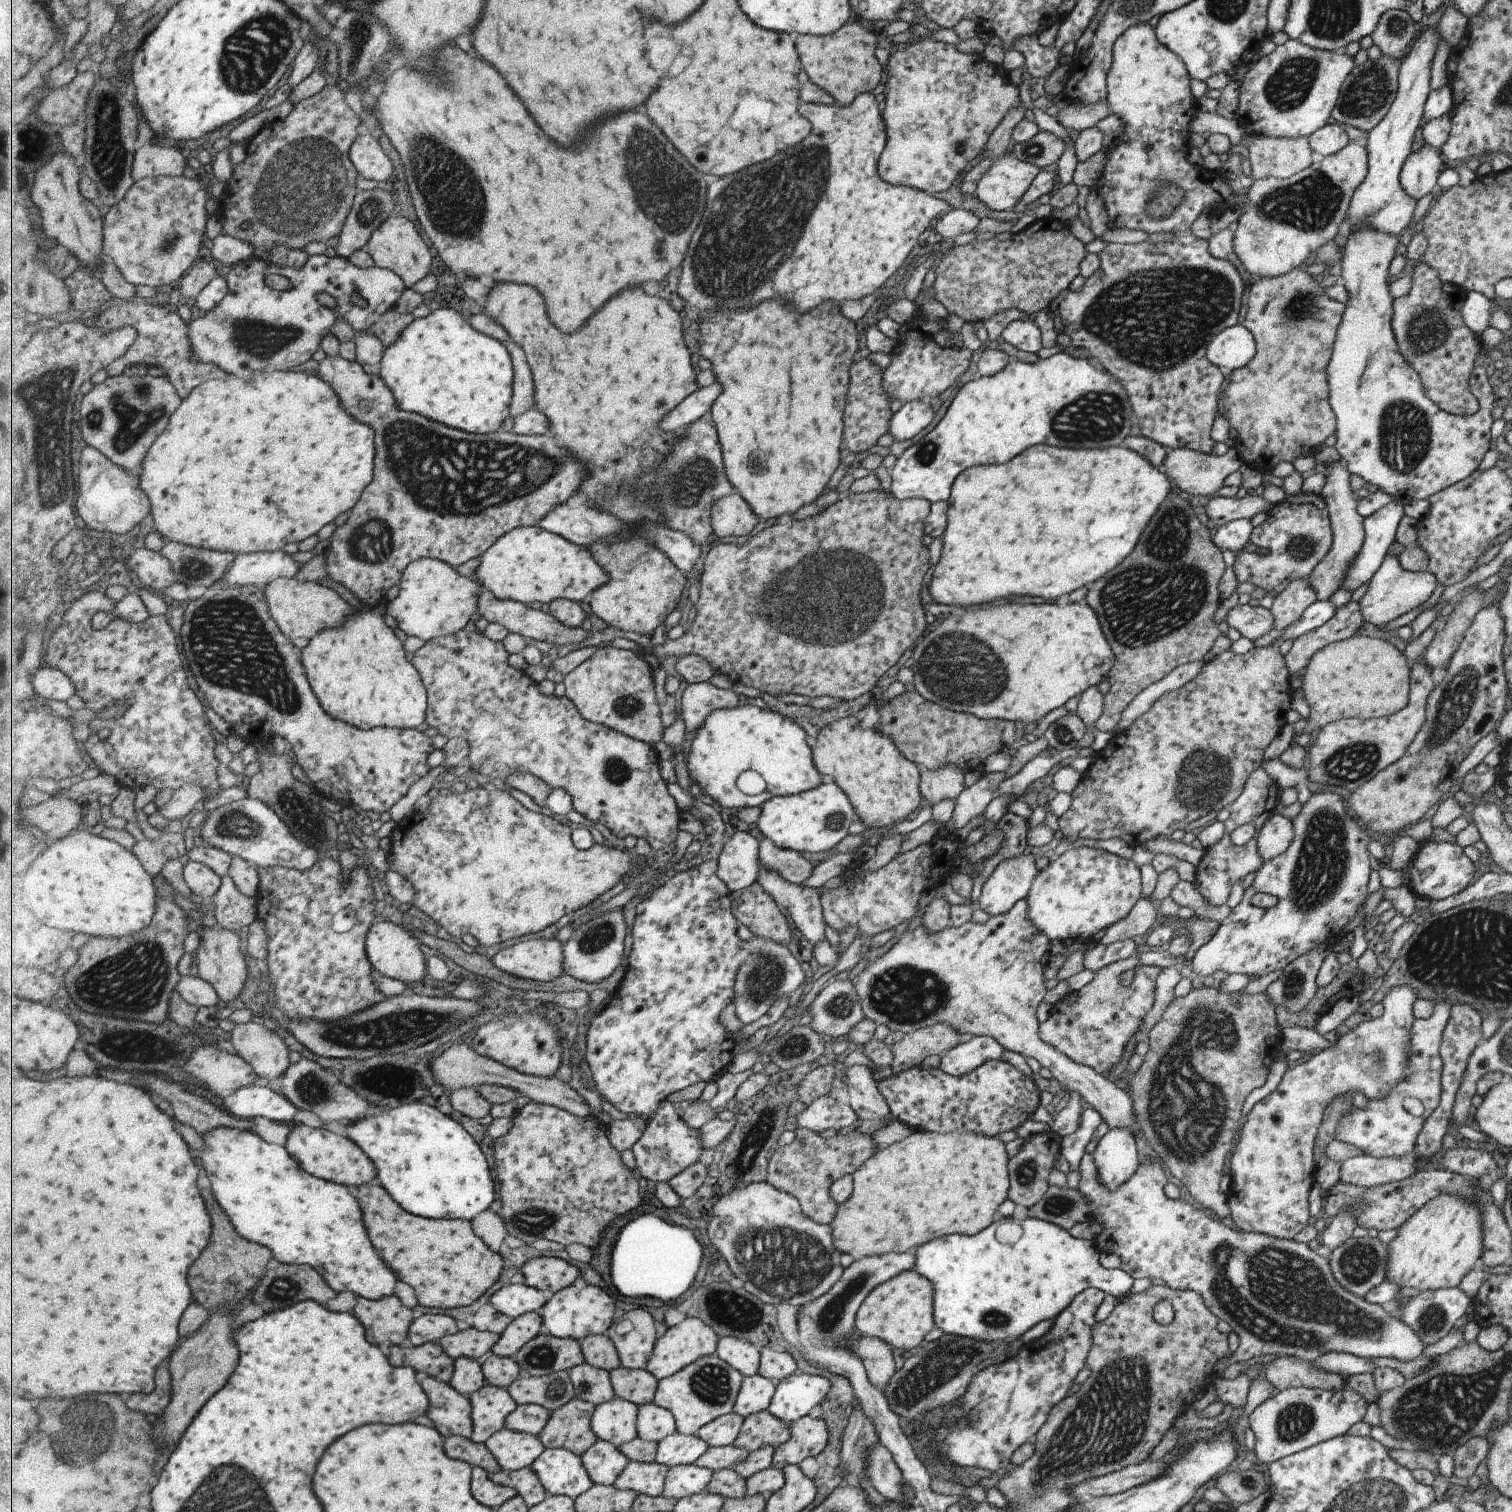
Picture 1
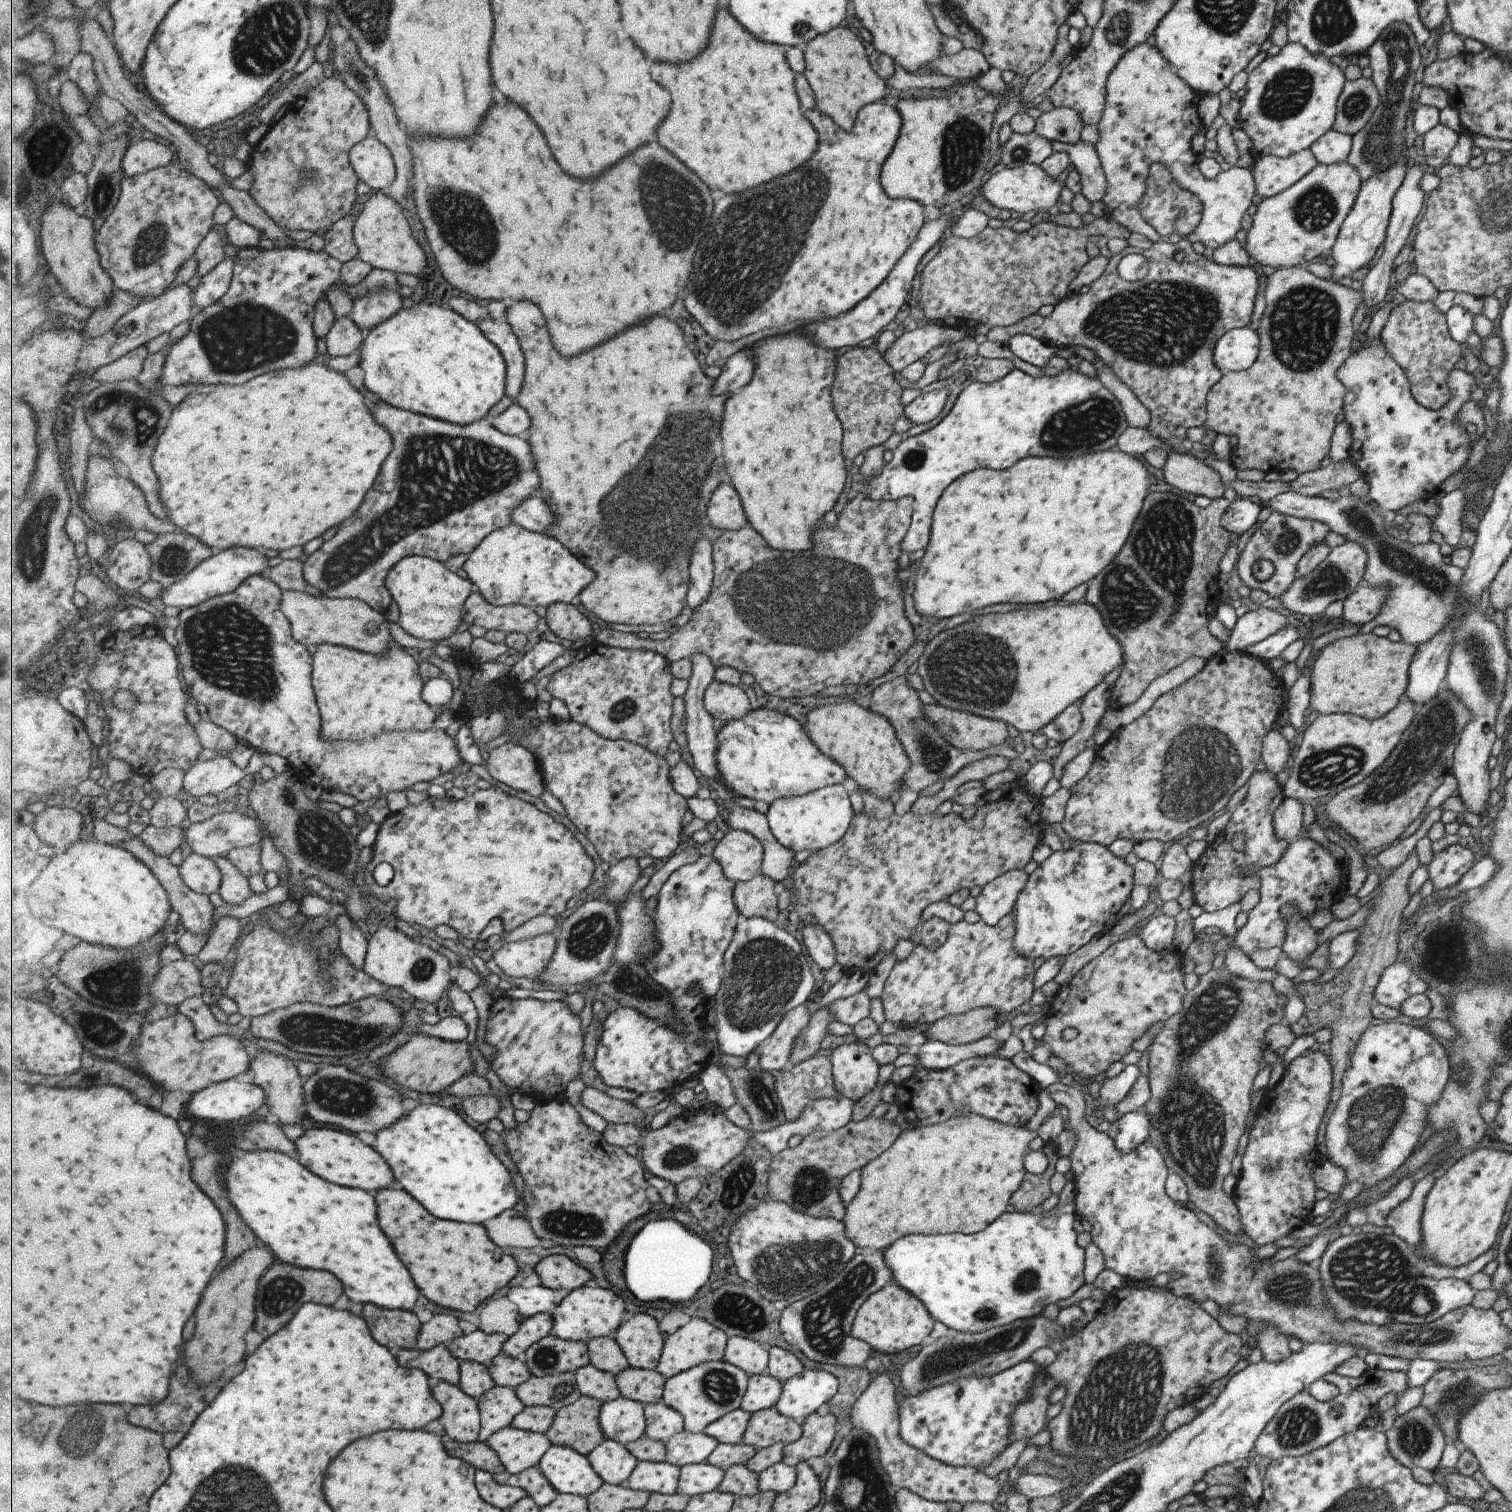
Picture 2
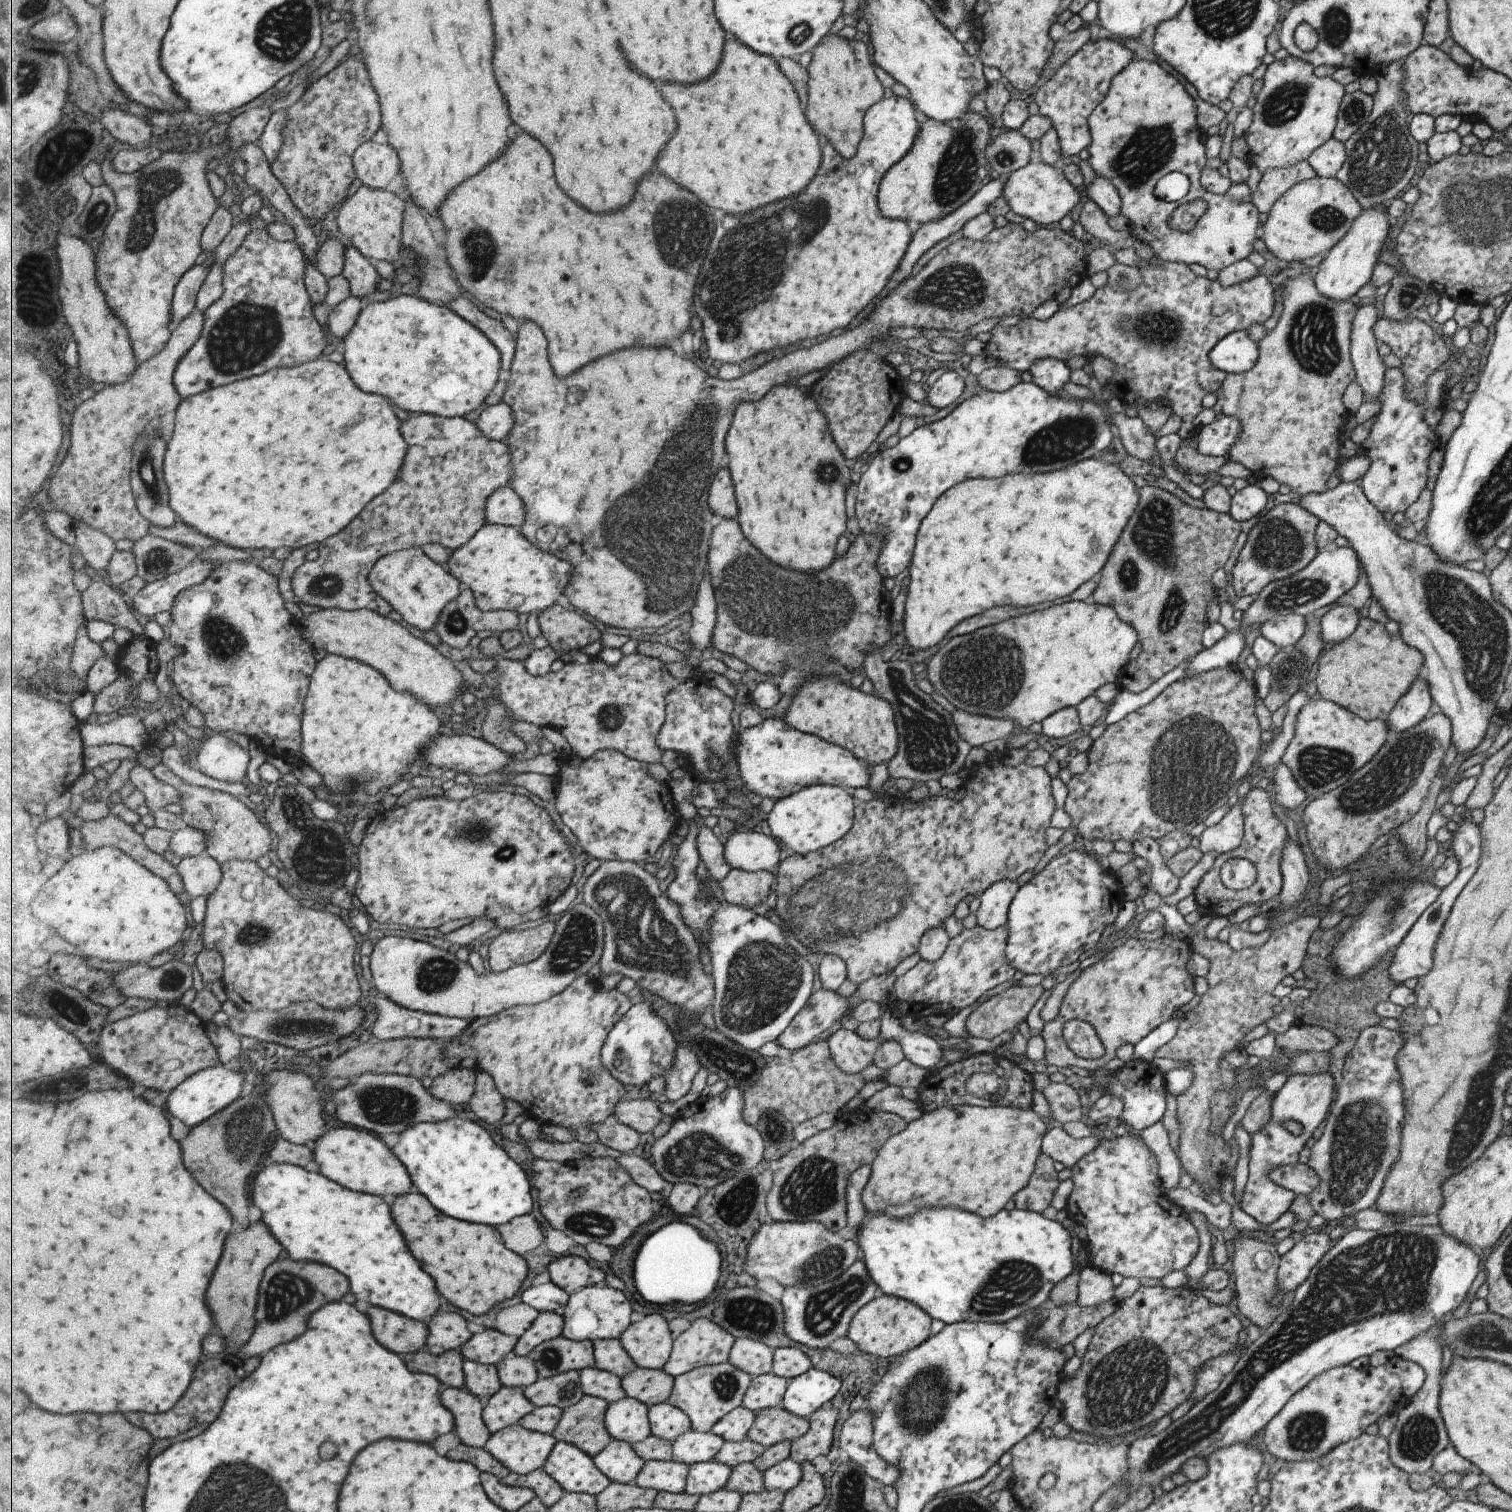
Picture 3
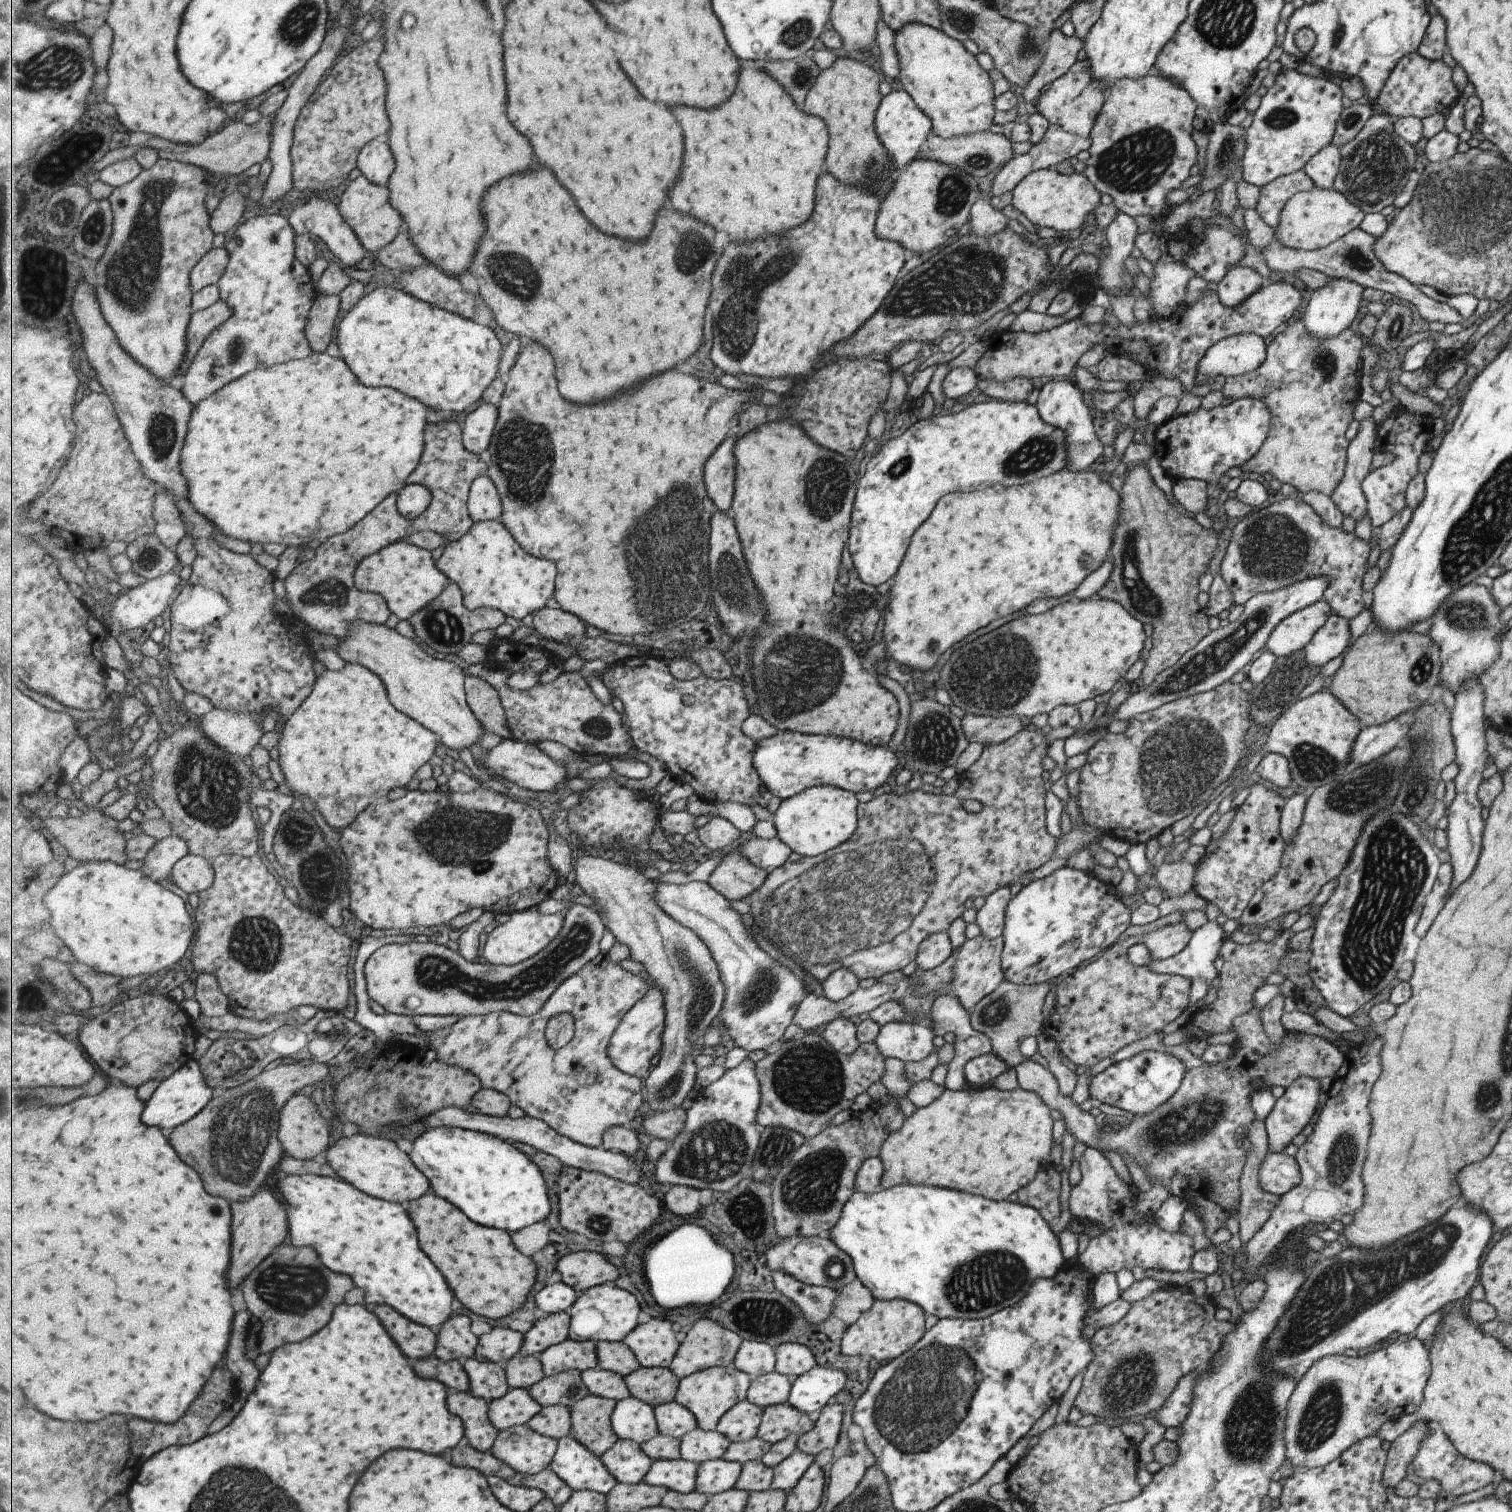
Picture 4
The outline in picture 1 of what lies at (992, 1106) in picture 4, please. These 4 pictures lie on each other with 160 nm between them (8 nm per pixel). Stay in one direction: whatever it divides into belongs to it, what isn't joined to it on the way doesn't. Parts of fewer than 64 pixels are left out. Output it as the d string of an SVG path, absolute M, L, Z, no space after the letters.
M916 1131L911 1136L904 1140L891 1144L884 1149L874 1152L857 1170L854 1170L850 1175L852 1178L852 1191L849 1198L837 1205L834 1212L832 1222L829 1223L829 1228L832 1229L832 1245L835 1251L840 1254L849 1254L851 1260L856 1261L861 1257L881 1256L887 1253L904 1253L905 1251L913 1250L919 1245L929 1242L930 1240L939 1239L942 1236L947 1236L953 1233L958 1235L972 1235L995 1220L997 1215L997 1206L1006 1199L1006 1192L1009 1186L1008 1177L1008 1156L1003 1149L1004 1144L996 1140L994 1137L984 1137L975 1135L974 1133L947 1133L939 1134L932 1132Z

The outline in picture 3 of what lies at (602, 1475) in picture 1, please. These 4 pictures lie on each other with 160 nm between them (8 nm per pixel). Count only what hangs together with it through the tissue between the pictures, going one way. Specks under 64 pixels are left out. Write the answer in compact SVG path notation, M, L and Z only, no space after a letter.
M613 1439L604 1451L594 1457L596 1465L613 1483L633 1483L646 1461L632 1444Z

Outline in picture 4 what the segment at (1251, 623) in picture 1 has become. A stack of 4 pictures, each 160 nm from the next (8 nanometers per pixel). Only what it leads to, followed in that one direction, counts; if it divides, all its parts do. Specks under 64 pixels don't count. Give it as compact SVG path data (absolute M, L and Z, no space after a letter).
M1325 598L1295 611L1273 627L1264 648L1276 658L1303 649L1330 613L1330 606Z

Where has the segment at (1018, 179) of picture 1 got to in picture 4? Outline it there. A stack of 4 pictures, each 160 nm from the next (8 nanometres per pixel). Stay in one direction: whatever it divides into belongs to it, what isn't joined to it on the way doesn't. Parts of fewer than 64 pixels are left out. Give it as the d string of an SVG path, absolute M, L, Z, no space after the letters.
M1039 169L1028 172L1011 190L1011 201L1021 217L1033 226L1052 228L1057 232L1079 232L1085 216L1092 213L1093 207L1099 204L1099 194L1089 184L1083 173L1064 175L1055 169Z

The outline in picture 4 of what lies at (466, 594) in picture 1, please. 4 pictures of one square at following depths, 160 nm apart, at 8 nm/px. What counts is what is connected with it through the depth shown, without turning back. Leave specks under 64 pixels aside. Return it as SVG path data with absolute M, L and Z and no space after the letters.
M407 540L397 541L381 552L365 558L355 575L356 585L362 591L379 593L387 606L400 620L409 621L419 611L426 610L451 583L450 578L437 566L430 550Z

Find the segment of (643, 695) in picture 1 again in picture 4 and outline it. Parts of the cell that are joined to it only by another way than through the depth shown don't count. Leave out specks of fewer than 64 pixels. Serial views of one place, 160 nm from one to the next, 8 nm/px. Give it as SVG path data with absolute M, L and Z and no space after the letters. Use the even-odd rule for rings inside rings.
M492 662L470 663L466 673L485 679L499 691L507 713L508 725L516 741L535 744L541 740L553 740L583 756L606 754L611 757L627 757L631 748L634 747L637 750L627 712L623 716L617 708L603 704L579 671L561 673L549 683L539 683L528 691L520 691L510 685L514 670L515 668L510 674L507 665L498 667ZM623 718L626 718L627 728L623 724Z

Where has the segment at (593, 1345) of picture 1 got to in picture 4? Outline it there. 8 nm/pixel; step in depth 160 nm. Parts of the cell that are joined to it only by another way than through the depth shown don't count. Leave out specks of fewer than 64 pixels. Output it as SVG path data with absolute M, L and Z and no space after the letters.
M625 1341L599 1342L598 1359L599 1368L621 1373L625 1377L642 1367L636 1353Z

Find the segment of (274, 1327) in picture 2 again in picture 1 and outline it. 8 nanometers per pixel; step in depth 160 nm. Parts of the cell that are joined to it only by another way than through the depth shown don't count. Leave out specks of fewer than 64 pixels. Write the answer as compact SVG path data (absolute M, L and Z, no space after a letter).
M281 1263L277 1268L271 1268L266 1272L264 1278L259 1282L259 1286L255 1288L250 1300L260 1304L262 1310L268 1313L287 1308L289 1305L307 1299L316 1300L319 1304L328 1308L329 1301L337 1295L336 1289L331 1288L315 1268Z

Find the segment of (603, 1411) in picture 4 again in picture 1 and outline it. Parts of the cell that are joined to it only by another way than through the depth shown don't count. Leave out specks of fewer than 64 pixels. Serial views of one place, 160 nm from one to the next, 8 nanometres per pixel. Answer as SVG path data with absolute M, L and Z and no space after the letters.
M575 1398L552 1411L539 1436L546 1448L566 1448L583 1456L599 1440L592 1429L595 1407L595 1403Z

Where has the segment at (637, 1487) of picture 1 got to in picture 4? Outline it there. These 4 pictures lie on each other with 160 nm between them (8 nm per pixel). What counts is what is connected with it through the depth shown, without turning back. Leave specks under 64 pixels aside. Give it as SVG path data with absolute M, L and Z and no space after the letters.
M683 1458L675 1460L661 1459L654 1461L644 1481L650 1485L664 1486L669 1491L690 1493L696 1490L699 1470L700 1463L695 1461L686 1461Z

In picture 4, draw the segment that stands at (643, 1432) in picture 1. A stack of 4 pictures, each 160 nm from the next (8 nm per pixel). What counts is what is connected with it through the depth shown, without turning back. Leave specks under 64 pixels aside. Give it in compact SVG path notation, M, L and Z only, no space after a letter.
M676 1400L656 1408L656 1419L661 1434L682 1440L685 1435L698 1428L698 1420L692 1409Z

